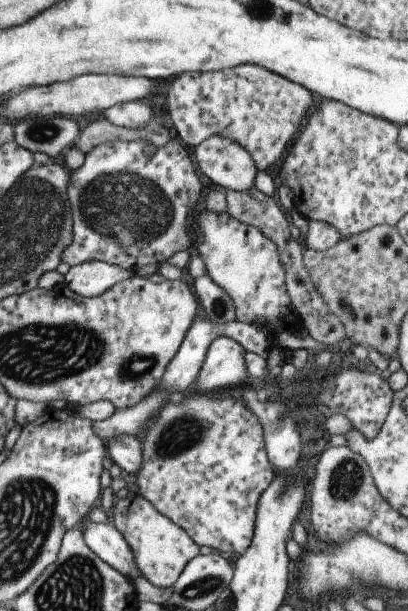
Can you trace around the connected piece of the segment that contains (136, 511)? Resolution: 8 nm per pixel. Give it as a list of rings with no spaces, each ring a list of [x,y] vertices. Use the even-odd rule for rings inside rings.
[[[130,485],[127,496],[114,498],[109,520],[133,552],[133,562],[141,577],[157,588],[171,588],[189,560],[199,555],[199,547],[184,529],[157,512],[149,501],[135,492],[133,485]]]

